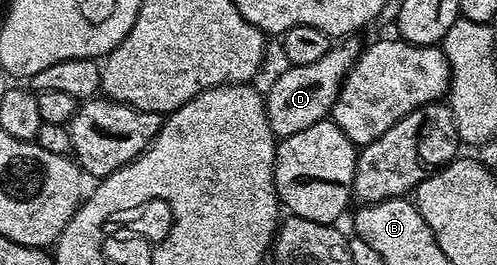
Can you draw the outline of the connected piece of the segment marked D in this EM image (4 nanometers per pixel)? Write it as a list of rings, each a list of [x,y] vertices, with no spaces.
[[[348,37],[337,42],[328,52],[326,57],[314,61],[311,65],[285,66],[285,71],[269,85],[266,90],[264,108],[270,121],[270,129],[277,140],[290,137],[290,133],[298,133],[309,125],[329,118],[332,106],[344,84],[344,78],[356,64],[362,50],[359,38]]]

